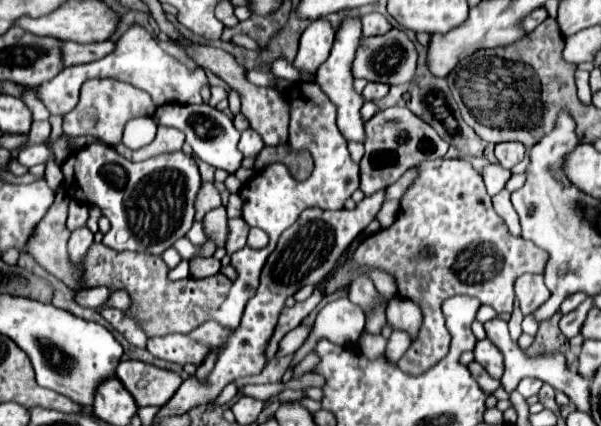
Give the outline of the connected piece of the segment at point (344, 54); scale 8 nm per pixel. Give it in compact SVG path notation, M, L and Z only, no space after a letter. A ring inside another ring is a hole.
M346 18L342 22L342 28L336 32L336 40L334 40L334 46L332 46L332 52L330 52L328 60L322 62L320 68L318 68L318 84L330 96L330 100L338 106L338 128L340 128L342 136L348 142L364 144L366 132L364 132L364 120L362 120L362 114L360 114L360 108L362 108L364 100L352 88L352 80L354 78L352 78L352 72L350 72L350 64L354 60L354 52L356 52L360 36L362 36L360 18Z

